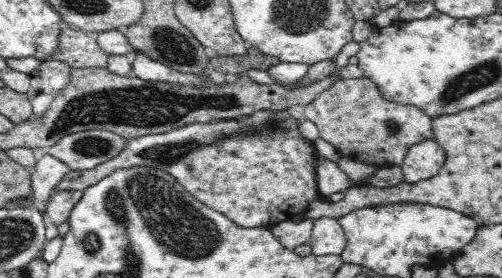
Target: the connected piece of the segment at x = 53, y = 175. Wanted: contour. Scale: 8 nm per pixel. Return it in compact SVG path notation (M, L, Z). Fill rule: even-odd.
M42 151L38 160L31 168L32 197L34 207L44 212L45 204L50 200L53 190L59 180L70 170L69 166L54 158L49 153Z

